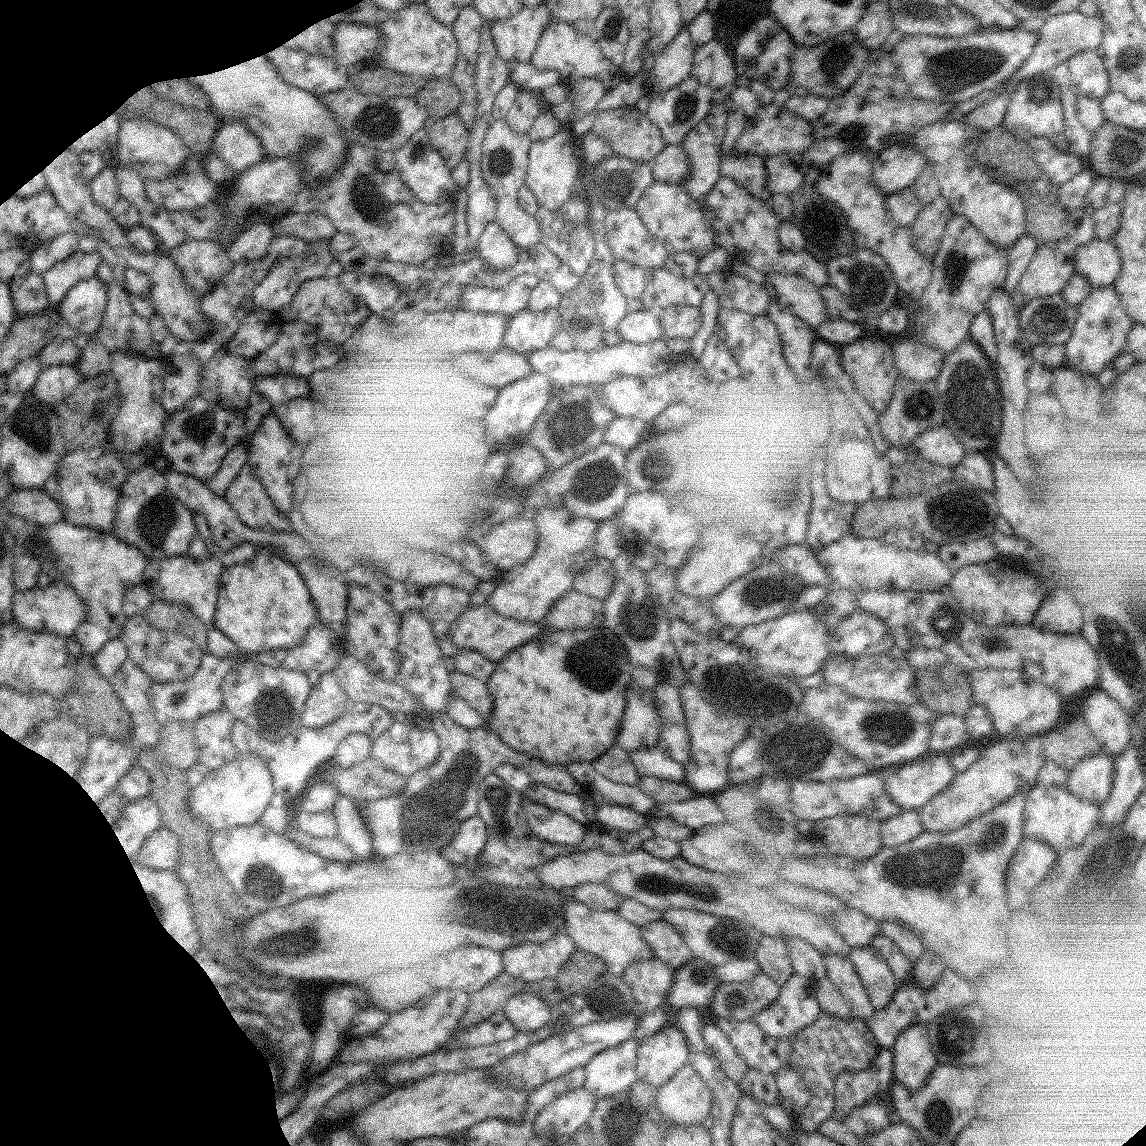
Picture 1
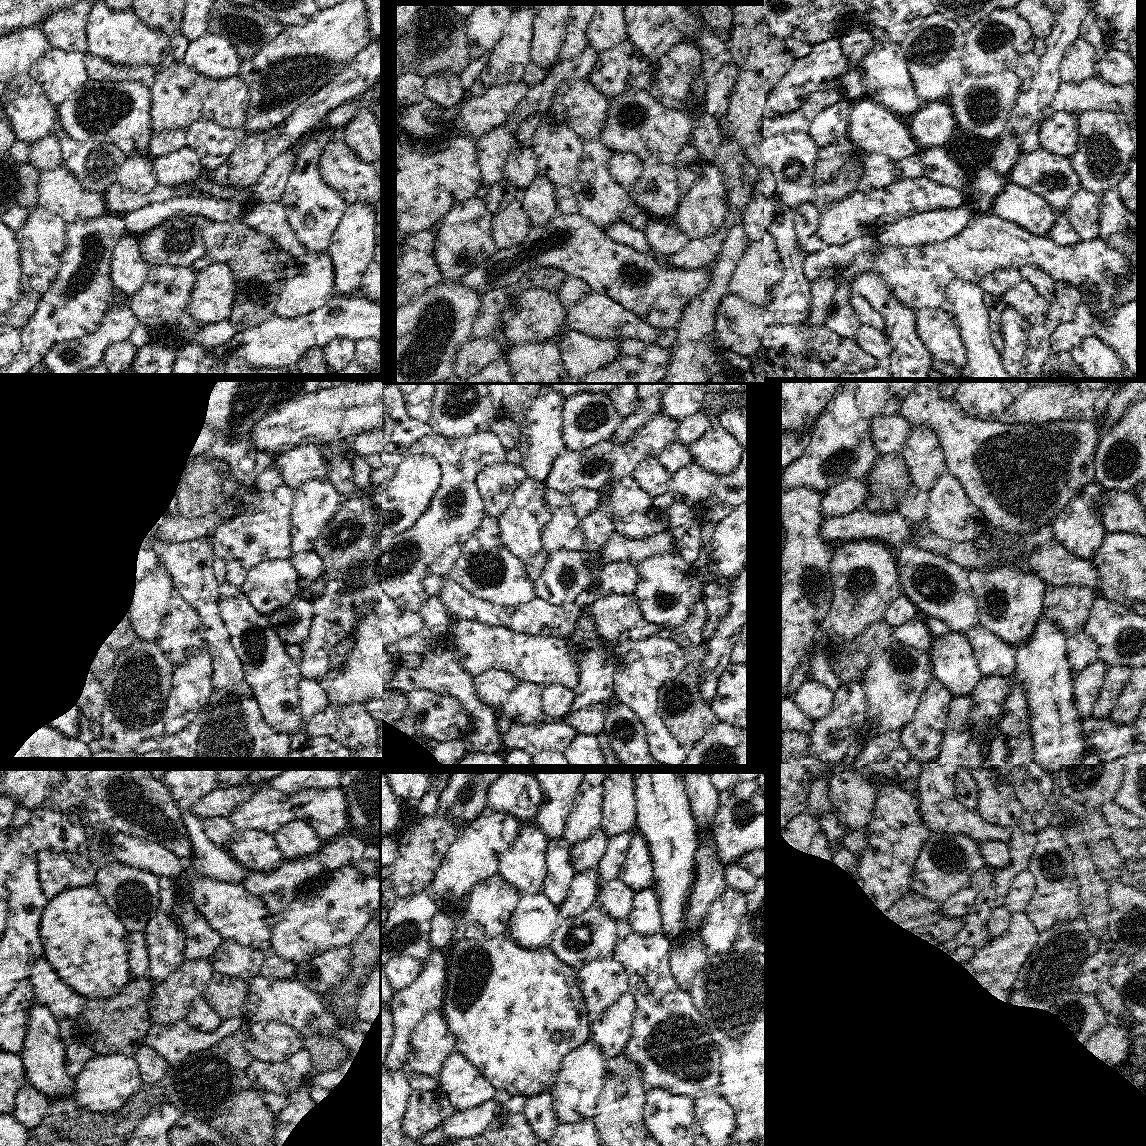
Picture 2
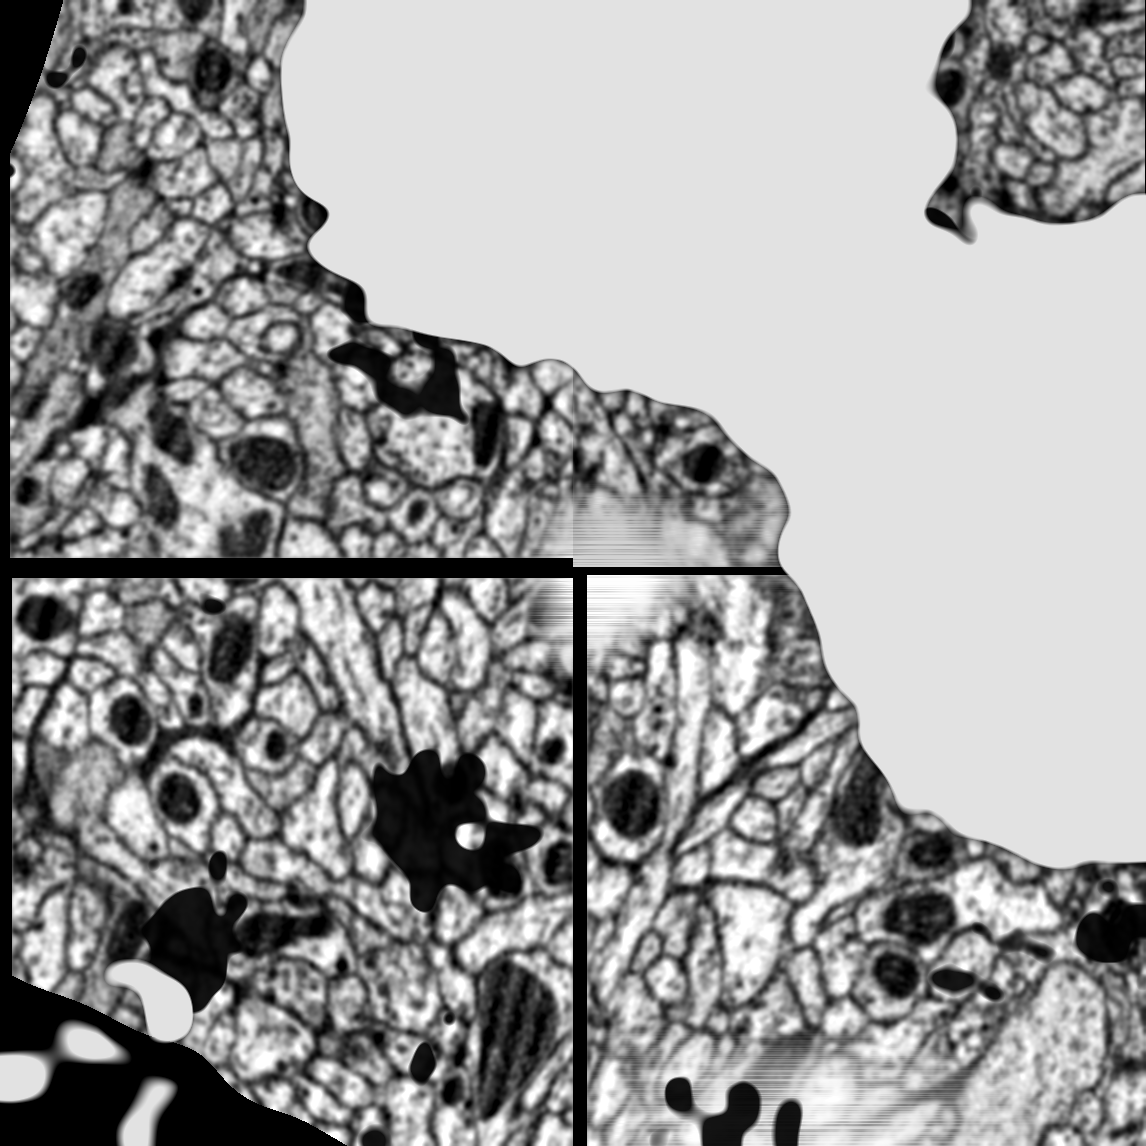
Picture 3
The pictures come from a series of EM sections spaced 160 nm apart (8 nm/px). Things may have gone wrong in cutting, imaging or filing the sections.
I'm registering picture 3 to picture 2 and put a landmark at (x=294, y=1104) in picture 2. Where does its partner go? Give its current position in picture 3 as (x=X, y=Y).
(x=142, y=93)

